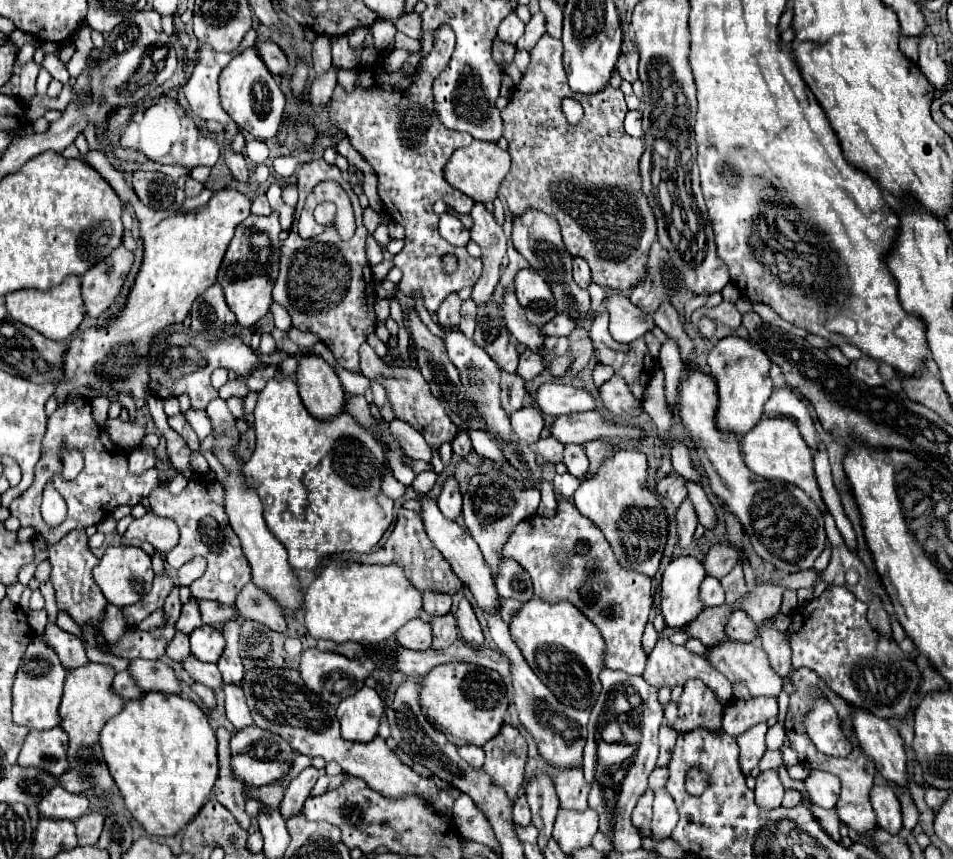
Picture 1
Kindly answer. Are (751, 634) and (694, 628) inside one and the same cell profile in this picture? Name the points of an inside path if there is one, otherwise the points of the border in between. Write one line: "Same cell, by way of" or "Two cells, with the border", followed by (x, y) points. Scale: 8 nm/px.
Two cells, with the border (728, 639), (725, 630), (726, 623), (729, 621), (730, 613), (733, 613), (735, 612), (735, 610), (738, 609)

